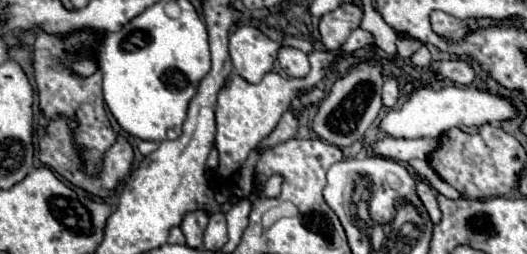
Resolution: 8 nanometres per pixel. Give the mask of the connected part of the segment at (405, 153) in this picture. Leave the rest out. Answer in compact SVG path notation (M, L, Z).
M383 135L371 145L373 155L381 155L387 159L395 159L405 163L409 159L429 159L429 155L441 145L437 137L421 137L421 139L395 139L391 135Z

